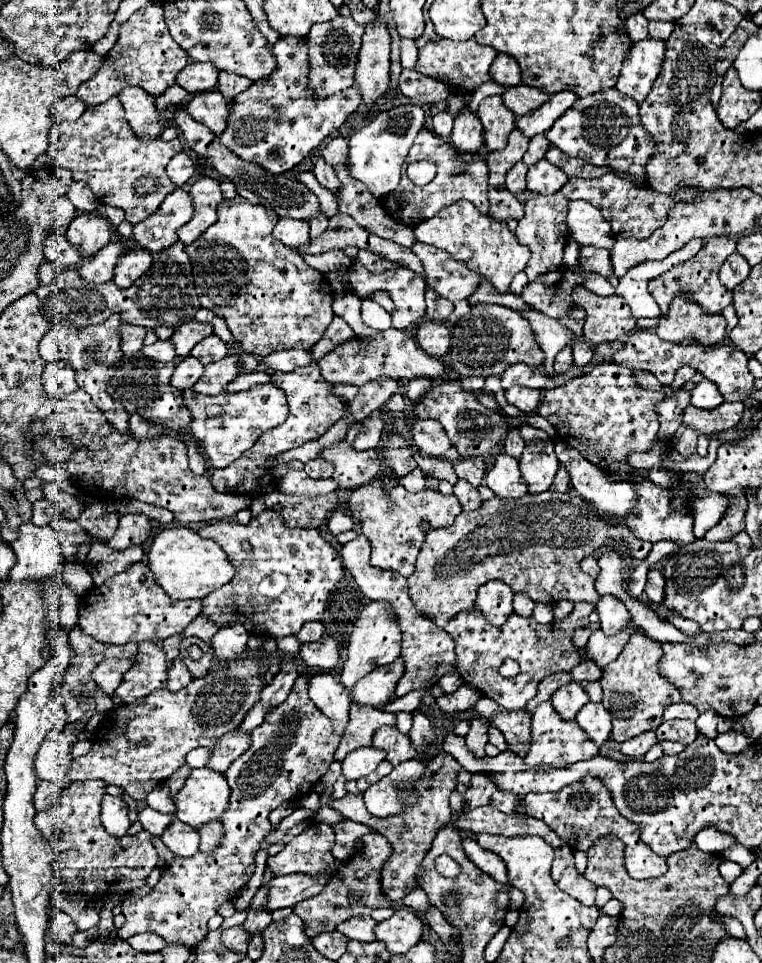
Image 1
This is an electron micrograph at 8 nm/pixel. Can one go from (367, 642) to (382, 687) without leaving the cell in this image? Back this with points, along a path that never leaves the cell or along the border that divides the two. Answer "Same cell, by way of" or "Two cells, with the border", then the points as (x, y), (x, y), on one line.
Two cells, with the border (350, 690), (353, 690), (357, 681), (360, 681), (365, 675), (372, 673), (377, 667), (388, 665), (400, 658)

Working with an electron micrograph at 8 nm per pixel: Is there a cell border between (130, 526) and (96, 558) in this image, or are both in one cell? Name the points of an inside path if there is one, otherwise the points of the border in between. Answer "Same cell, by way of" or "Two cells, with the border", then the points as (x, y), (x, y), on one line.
Two cells, with the border (106, 543), (109, 547), (117, 550), (128, 549), (131, 545), (143, 546)

